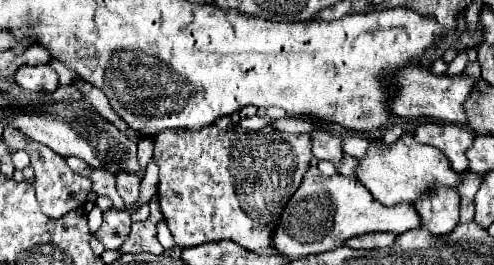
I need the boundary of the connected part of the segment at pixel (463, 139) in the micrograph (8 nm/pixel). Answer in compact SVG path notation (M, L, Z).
M425 122L415 128L413 138L421 144L437 146L451 160L451 168L455 172L467 170L465 150L473 144L473 136L463 126L447 122Z

